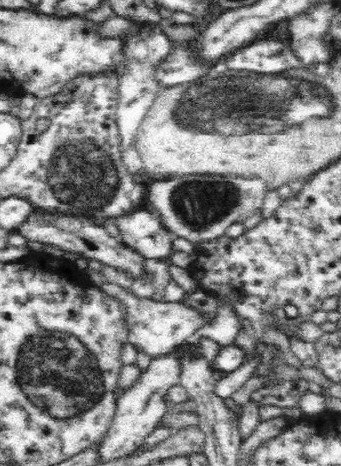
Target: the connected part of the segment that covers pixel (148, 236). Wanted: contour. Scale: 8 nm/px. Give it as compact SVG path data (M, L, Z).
M131 210L122 216L115 218L119 229L119 240L133 251L143 257L158 260L167 259L171 256L173 235L160 223L160 218L146 210Z

